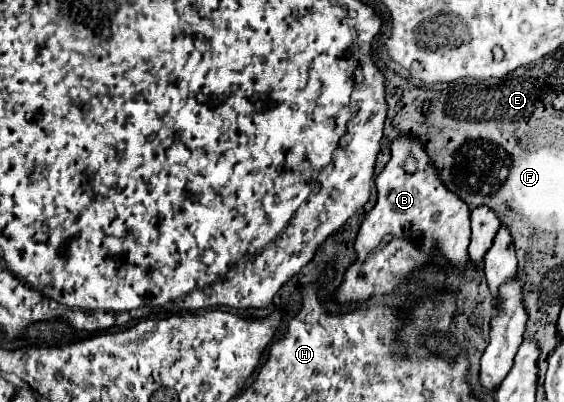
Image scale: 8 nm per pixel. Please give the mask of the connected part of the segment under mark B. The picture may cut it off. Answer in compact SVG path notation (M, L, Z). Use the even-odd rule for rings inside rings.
M405 134L393 140L391 160L387 162L383 172L375 178L375 184L377 184L377 204L365 216L355 240L357 262L345 272L343 284L335 294L337 300L341 302L369 298L373 294L391 294L395 288L401 286L401 280L407 276L407 272L419 272L419 266L423 266L435 252L443 254L457 266L465 266L465 262L469 260L467 246L471 238L469 230L471 210L459 196L455 196L455 192L443 186L439 172L435 172L435 166L429 154L425 154L419 138L415 138L413 134ZM409 150L417 158L415 174L405 174L401 168ZM387 234L399 236L395 236L391 242L385 244L383 238ZM415 238L421 238L423 242L415 244Z

